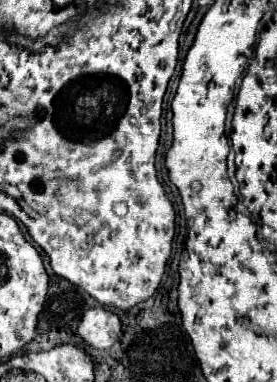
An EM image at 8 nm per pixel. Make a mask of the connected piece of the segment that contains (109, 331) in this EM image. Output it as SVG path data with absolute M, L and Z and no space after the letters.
M104 306L90 308L90 310L84 312L84 316L78 324L78 334L82 336L82 340L88 346L106 350L114 342L118 342L118 338L122 336L120 318Z

